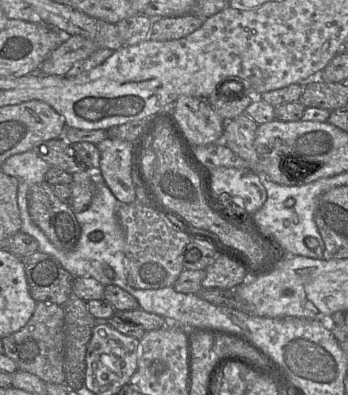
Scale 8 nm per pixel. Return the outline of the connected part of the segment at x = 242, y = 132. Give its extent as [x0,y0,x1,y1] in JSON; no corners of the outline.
[221,113,259,173]

